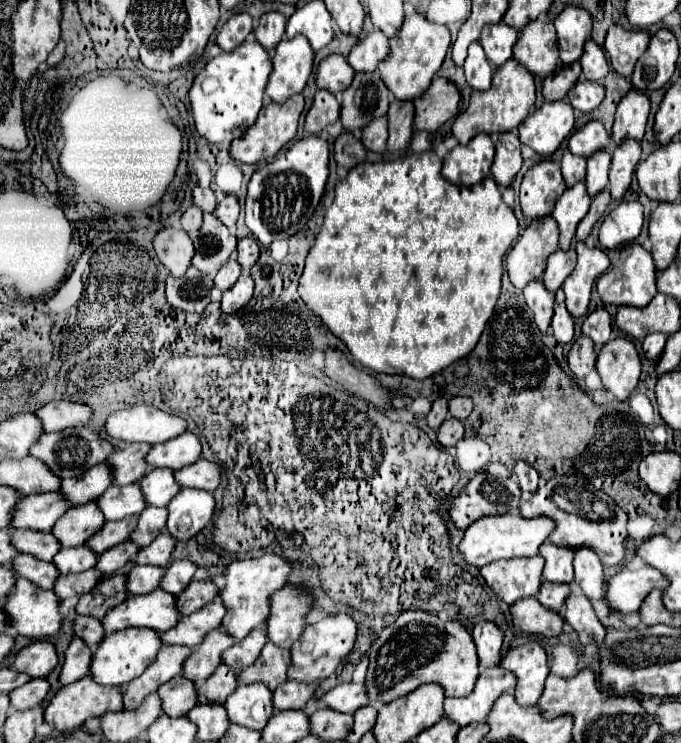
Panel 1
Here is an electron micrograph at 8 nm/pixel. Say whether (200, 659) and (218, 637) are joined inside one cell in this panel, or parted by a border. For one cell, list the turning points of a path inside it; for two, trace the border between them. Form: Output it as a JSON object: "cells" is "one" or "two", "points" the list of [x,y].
{"cells":"one","points":[[208,647]]}

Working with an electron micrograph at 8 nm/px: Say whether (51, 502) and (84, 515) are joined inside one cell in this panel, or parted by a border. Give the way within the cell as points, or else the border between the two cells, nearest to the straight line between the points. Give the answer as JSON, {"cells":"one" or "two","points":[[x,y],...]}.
{"cells":"two","points":[[51,531],[52,527],[54,526],[54,523],[56,523],[56,521],[58,521],[58,519],[64,513],[67,513],[73,506]]}

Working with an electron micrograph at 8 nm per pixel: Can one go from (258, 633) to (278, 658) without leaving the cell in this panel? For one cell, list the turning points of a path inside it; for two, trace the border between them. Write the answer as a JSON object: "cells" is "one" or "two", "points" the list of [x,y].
{"cells":"two","points":[[237,674],[242,669],[252,666],[252,663],[256,662],[256,659],[259,658],[260,653],[263,651],[264,645],[269,642]]}

